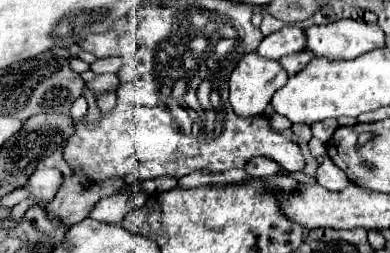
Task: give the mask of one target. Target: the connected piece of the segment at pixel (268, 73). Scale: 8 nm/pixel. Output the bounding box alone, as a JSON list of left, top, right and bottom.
[230,53,288,117]

